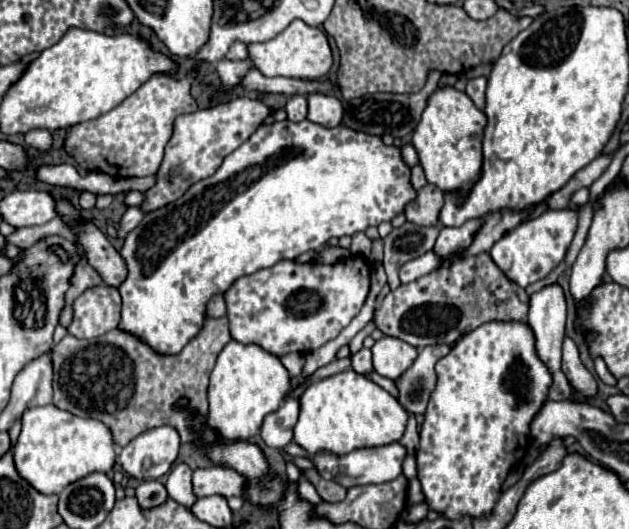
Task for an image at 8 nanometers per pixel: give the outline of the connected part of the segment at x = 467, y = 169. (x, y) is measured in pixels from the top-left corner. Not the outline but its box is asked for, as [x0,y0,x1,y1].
[412,87,486,195]

